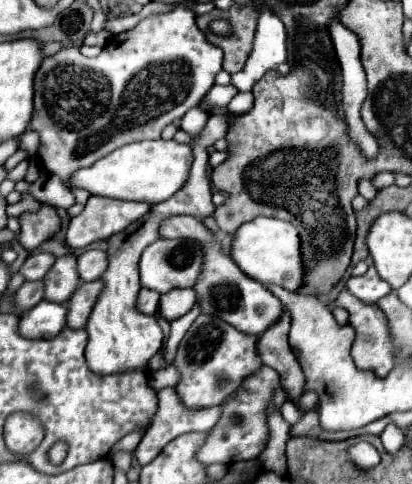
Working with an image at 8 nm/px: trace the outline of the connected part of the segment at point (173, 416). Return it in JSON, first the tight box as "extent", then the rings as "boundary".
{"extent":[135,386,223,466],"boundary":[[[173,386],[161,388],[161,390],[157,392],[157,396],[159,396],[159,410],[157,410],[157,414],[155,414],[155,418],[153,418],[153,424],[149,426],[149,430],[145,432],[143,440],[139,442],[139,446],[137,446],[137,450],[135,450],[137,462],[139,462],[141,466],[145,466],[149,460],[153,460],[153,458],[161,452],[161,448],[163,448],[169,440],[177,438],[179,434],[199,432],[199,430],[201,430],[201,432],[207,432],[207,428],[211,428],[211,426],[219,420],[219,414],[221,414],[223,410],[223,403],[218,406],[213,406],[213,408],[199,408],[199,410],[187,408],[187,406],[183,406],[183,400],[179,400],[177,390],[175,390]]]}

